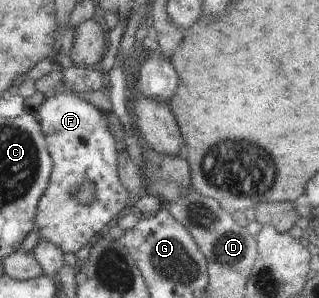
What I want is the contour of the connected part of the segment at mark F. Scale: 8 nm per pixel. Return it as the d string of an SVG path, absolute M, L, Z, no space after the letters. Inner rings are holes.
M63 91L49 99L44 99L34 114L44 132L45 142L54 162L49 184L38 202L38 214L34 220L34 226L39 228L39 241L52 242L62 250L63 254L64 252L76 253L116 223L119 212L127 206L128 190L121 184L118 177L122 146L109 128L104 113L85 100L79 93ZM89 182L94 186L94 191L90 201L82 203L76 194Z

